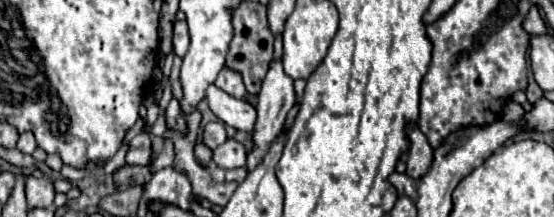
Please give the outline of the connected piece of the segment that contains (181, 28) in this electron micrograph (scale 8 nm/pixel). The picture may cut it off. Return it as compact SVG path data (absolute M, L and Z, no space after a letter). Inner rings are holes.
M174 21L172 41L174 41L174 53L178 57L184 57L186 51L188 51L188 45L190 45L190 35L188 35L186 21Z

